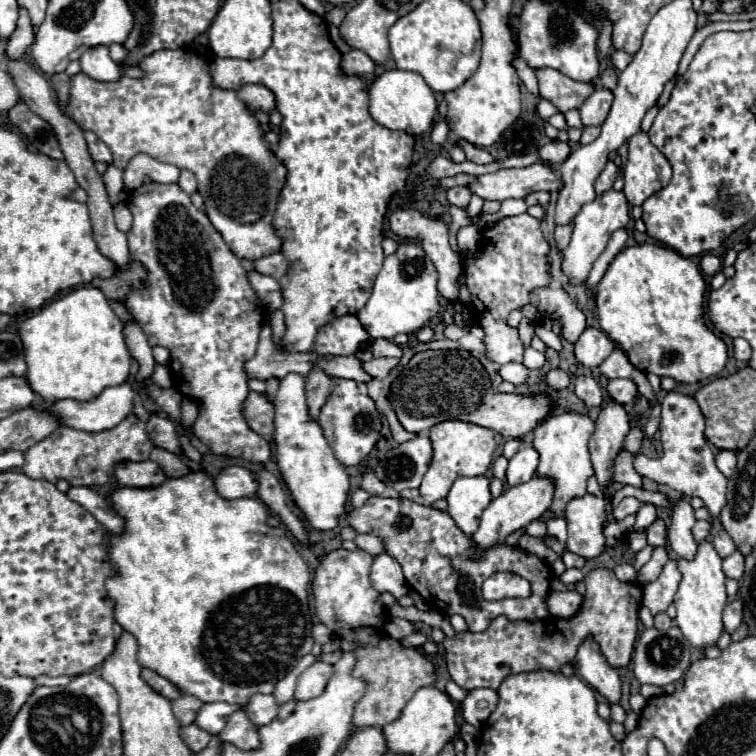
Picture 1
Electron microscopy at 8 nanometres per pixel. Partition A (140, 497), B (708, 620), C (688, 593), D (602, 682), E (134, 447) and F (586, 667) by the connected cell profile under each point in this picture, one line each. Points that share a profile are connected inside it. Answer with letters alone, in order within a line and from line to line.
A
B C
D F
E

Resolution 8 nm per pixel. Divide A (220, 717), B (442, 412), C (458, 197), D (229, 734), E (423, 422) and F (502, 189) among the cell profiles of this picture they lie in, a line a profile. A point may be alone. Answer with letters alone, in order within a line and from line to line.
A
B E
C
D
F

